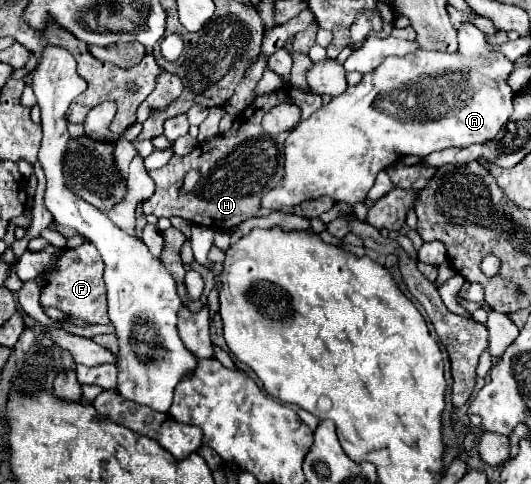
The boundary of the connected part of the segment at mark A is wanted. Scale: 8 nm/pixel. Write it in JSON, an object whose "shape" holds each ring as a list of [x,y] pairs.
{"shape":[[[474,24],[460,26],[458,50],[454,54],[416,50],[406,56],[388,56],[378,68],[364,74],[356,86],[348,86],[344,94],[334,96],[310,118],[292,128],[284,142],[284,178],[268,194],[264,194],[262,208],[280,210],[284,206],[296,206],[304,200],[314,200],[320,196],[330,196],[336,202],[348,204],[364,202],[376,174],[394,165],[402,154],[426,158],[428,154],[450,146],[464,148],[492,140],[512,114],[514,92],[506,82],[512,70],[514,62],[494,50]]]}

